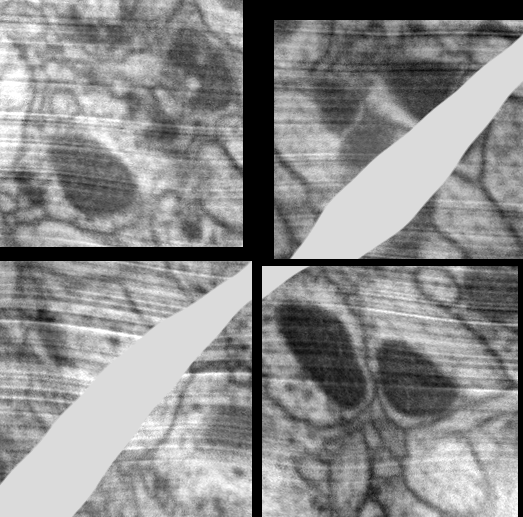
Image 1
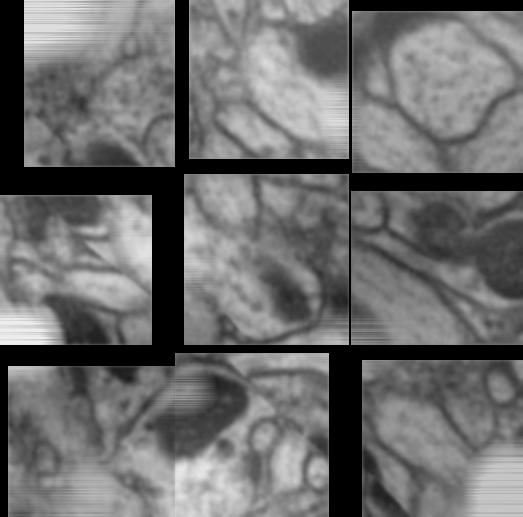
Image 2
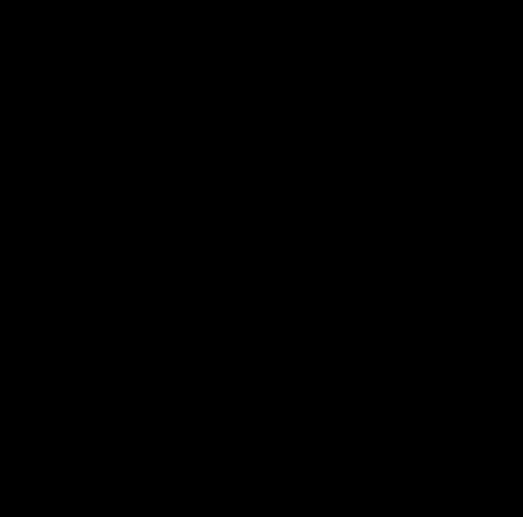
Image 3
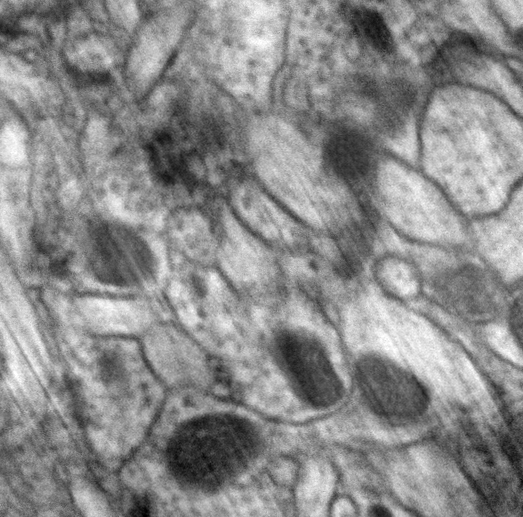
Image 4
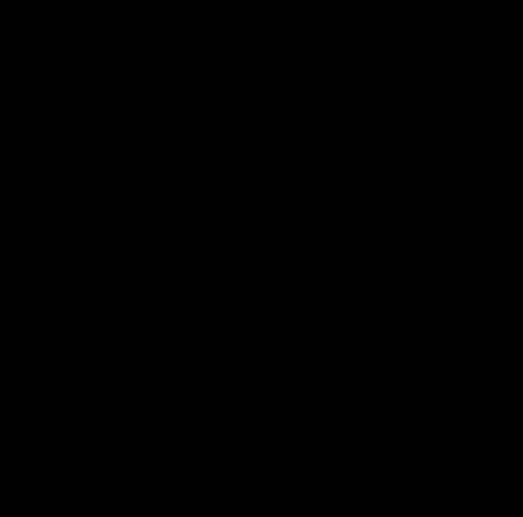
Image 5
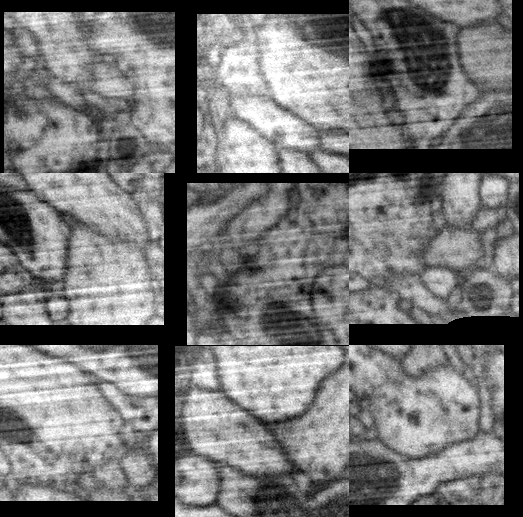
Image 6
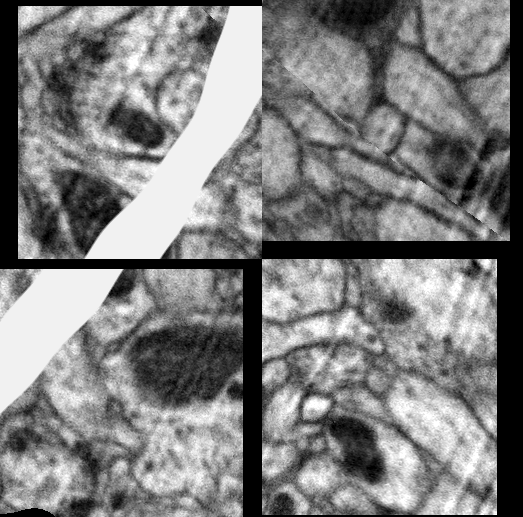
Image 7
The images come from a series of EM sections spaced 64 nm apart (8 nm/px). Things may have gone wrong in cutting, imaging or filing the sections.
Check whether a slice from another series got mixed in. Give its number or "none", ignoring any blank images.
none

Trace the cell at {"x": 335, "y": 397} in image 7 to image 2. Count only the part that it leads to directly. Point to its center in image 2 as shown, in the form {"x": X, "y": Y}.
{"x": 306, "y": 414}

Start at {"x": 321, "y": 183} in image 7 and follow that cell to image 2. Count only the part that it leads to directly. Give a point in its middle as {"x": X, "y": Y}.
{"x": 283, "y": 198}

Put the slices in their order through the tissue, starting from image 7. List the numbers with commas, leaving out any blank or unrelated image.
7, 6, 2, 4, 1

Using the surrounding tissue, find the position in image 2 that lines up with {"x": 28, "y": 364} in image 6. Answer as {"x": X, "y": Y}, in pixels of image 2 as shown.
{"x": 385, "y": 277}

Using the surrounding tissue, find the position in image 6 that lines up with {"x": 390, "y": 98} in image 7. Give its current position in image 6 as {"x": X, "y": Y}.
{"x": 198, "y": 446}

